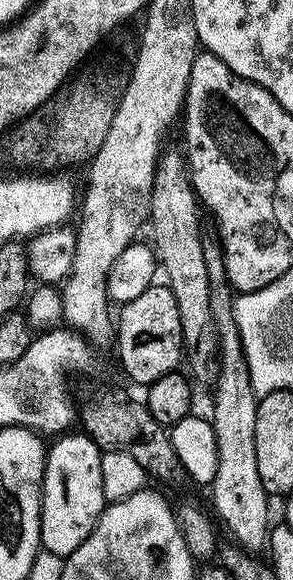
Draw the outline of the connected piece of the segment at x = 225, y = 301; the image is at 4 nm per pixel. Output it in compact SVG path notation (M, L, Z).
M206 236L203 237L202 243L204 264L208 264L212 316L218 329L218 377L216 379L218 391L214 394L214 414L212 413L218 449L218 468L212 483L215 510L213 513L221 529L226 529L242 550L265 551L268 546L266 521L270 518L271 499L260 480L260 468L256 468L256 408L259 395L255 394L252 388L244 348L236 328L235 295L232 293L229 280L226 279L226 257L222 255L221 241L217 237Z

